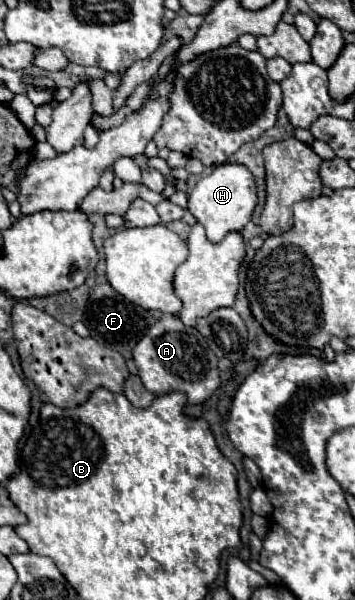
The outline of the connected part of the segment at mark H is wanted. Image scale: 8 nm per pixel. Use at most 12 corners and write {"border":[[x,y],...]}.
{"border":[[217,165],[189,193],[211,243],[241,231],[257,205],[245,165]]}

